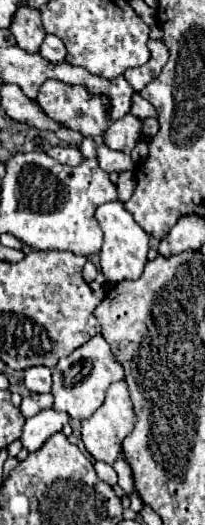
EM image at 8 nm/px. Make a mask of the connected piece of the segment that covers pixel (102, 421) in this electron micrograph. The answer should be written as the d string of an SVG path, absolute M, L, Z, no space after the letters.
M123 381L113 383L107 389L103 405L89 419L81 421L81 439L85 443L85 449L91 453L91 457L95 461L103 461L103 463L111 463L113 465L123 455L121 443L133 431L135 421L137 419L135 419L135 411L133 411L133 403L131 403L127 385Z

